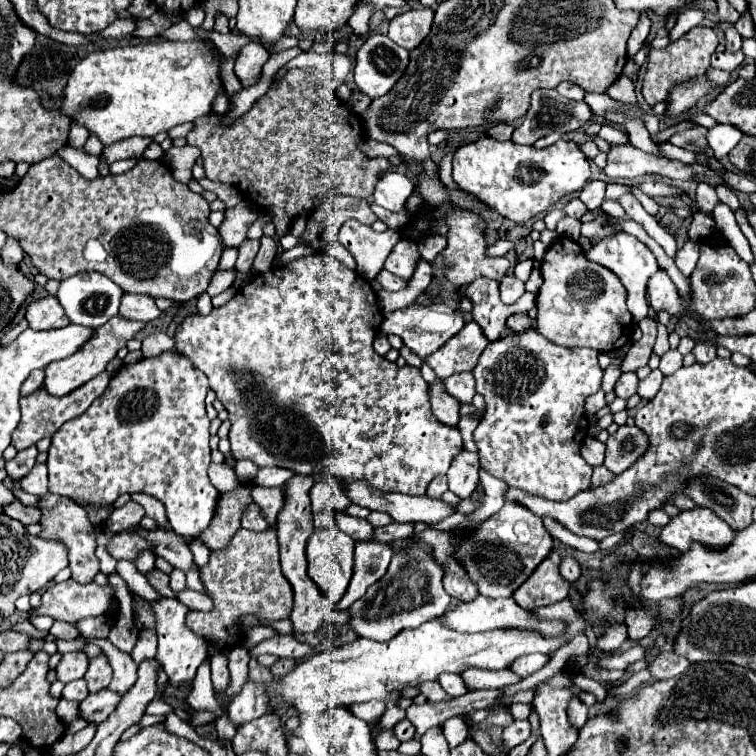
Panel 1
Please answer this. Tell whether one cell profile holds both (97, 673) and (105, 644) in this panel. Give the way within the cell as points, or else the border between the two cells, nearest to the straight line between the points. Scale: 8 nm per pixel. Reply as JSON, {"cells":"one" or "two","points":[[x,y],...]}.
{"cells":"two","points":[[103,652],[107,654],[107,657],[109,658],[109,663],[112,667],[112,679],[109,685],[107,685],[107,688]]}

